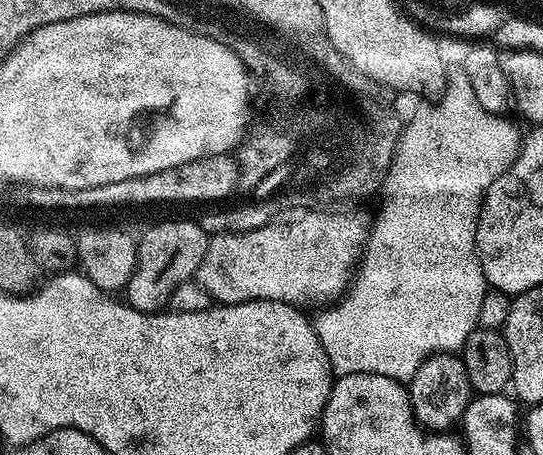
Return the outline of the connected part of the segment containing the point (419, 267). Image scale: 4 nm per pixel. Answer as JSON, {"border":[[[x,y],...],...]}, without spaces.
{"border":[[[461,66],[452,67],[446,73],[446,84],[442,95],[438,97],[437,102],[430,106],[432,108],[421,109],[411,121],[407,120],[402,125],[395,154],[386,170],[386,174],[389,176],[386,191],[387,208],[384,208],[385,214],[382,216],[384,222],[379,224],[374,240],[371,240],[373,250],[369,250],[362,257],[361,271],[354,283],[350,285],[346,295],[334,306],[320,311],[318,313],[318,315],[320,314],[319,320],[314,321],[315,332],[319,335],[321,346],[329,358],[332,373],[339,376],[381,374],[400,382],[410,381],[418,367],[431,355],[462,349],[463,343],[469,338],[469,334],[475,331],[479,323],[481,298],[485,298],[485,294],[489,290],[483,267],[479,261],[479,253],[475,250],[475,231],[479,221],[479,208],[483,205],[483,196],[489,190],[489,186],[493,186],[493,182],[497,182],[497,178],[501,178],[501,174],[505,174],[505,170],[509,170],[514,160],[519,157],[521,132],[519,136],[518,130],[507,121],[506,115],[494,116],[493,113],[486,112],[482,108],[477,102],[477,94],[473,94],[473,82],[469,82],[469,74],[465,74],[465,70]]]}

